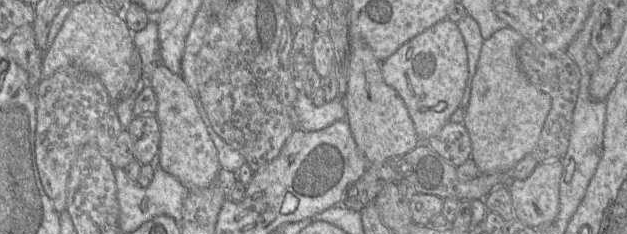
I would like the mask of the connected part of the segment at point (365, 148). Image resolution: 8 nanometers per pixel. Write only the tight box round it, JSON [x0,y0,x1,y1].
[344,41,421,165]

